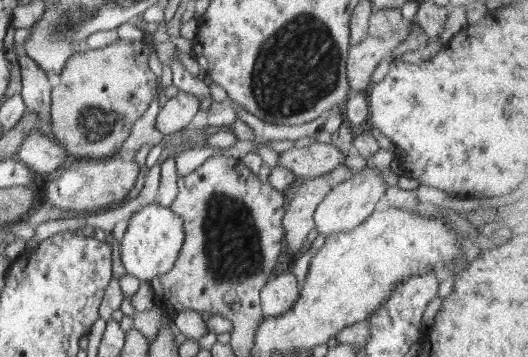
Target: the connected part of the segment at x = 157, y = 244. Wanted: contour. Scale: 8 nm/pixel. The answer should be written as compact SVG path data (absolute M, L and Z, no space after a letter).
M157 203L143 206L129 219L121 241L121 262L127 274L151 282L173 268L184 243L184 224L179 215Z

